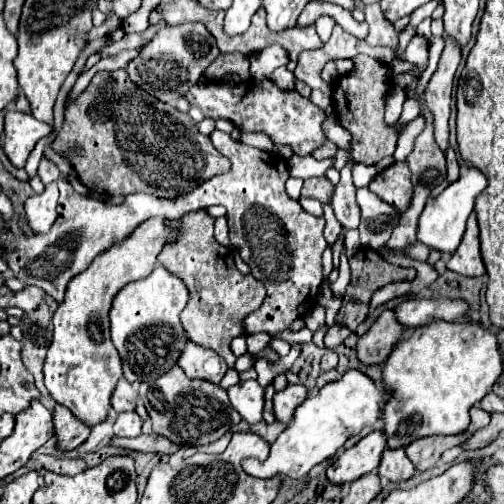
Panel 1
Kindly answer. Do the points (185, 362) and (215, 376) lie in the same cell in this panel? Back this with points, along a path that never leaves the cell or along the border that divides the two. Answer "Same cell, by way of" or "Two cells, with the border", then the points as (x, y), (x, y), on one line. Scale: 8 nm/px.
Same cell, by way of (198, 365), (207, 374)

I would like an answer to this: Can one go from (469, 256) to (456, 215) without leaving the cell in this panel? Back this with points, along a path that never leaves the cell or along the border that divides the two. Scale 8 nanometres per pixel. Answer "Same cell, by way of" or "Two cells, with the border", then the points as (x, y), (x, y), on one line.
Two cells, with the border (446, 256), (452, 255), (460, 245), (468, 218), (474, 212)

